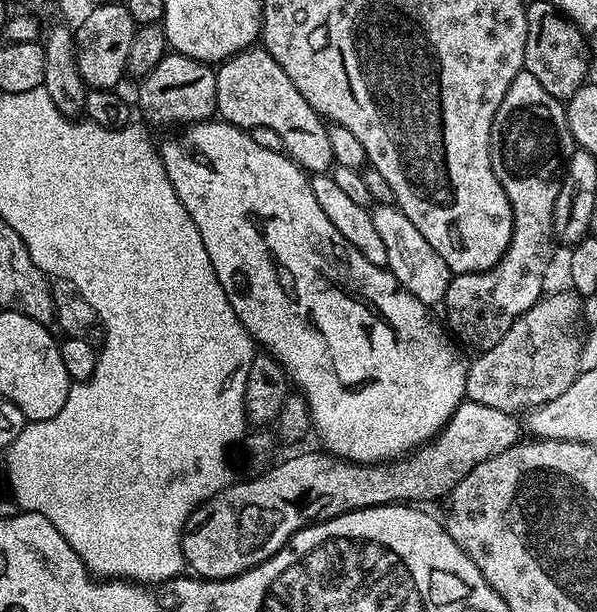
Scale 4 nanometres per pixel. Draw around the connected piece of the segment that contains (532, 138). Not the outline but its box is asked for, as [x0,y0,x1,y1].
[441,69,576,352]

